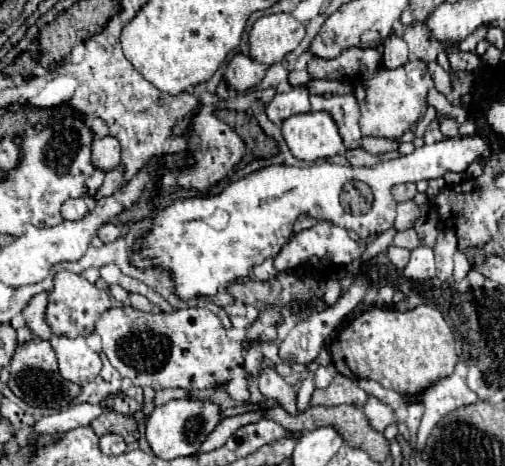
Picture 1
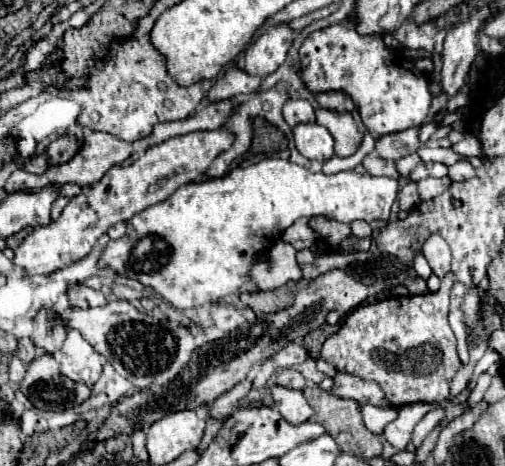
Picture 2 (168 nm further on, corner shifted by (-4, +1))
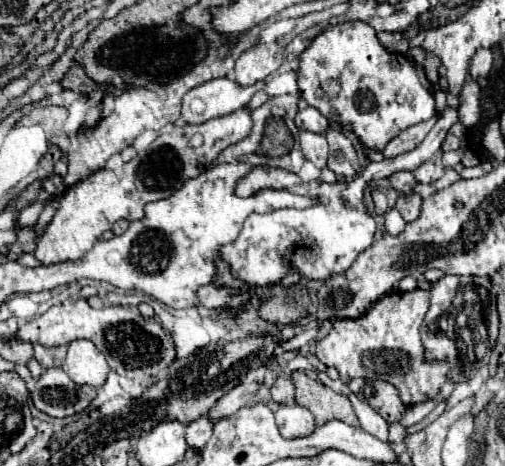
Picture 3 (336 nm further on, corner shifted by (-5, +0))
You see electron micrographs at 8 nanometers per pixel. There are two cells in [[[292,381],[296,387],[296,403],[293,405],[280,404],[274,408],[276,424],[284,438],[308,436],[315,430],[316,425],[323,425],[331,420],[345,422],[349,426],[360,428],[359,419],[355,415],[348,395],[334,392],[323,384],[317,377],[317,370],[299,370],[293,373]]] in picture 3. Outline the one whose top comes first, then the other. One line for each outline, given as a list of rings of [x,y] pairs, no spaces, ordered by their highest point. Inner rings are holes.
[[[299,370],[293,373],[292,381],[296,387],[296,404],[313,413],[316,425],[336,420],[360,428],[348,395],[334,392],[323,384],[317,377],[317,370]]]
[[[299,404],[275,406],[274,415],[279,432],[284,438],[308,436],[316,428],[313,413]]]

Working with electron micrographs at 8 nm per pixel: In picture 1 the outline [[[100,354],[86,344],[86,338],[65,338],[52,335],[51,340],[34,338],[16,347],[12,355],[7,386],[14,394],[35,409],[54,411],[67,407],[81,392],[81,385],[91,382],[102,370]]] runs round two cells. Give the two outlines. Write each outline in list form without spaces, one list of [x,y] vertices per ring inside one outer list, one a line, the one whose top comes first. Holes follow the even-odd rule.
[[[52,335],[49,342],[57,356],[59,372],[64,380],[85,385],[102,370],[100,354],[86,344],[86,338],[71,339]]]
[[[34,338],[16,347],[9,364],[10,380],[7,386],[14,394],[35,409],[54,411],[67,407],[81,392],[81,385],[64,380],[59,372],[57,356],[49,340]]]

